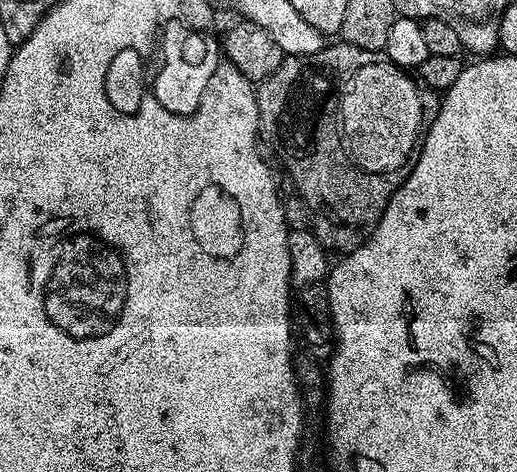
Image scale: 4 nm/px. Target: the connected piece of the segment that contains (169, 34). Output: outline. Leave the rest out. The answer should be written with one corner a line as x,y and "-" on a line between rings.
179,20
164,22
159,35
159,44
163,51
163,71
154,74
155,85
161,105
168,113
190,116
200,103
205,87
212,78
213,71
221,63
221,51
218,42
209,41
198,30
183,24

